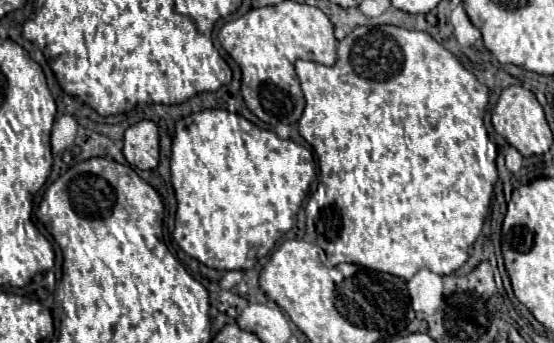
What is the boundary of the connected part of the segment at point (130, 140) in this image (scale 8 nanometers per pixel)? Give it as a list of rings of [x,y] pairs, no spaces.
[[[142,119],[130,125],[124,133],[122,153],[126,161],[136,169],[154,169],[160,159],[158,127],[150,119]]]

